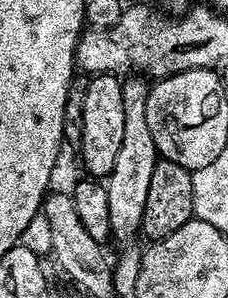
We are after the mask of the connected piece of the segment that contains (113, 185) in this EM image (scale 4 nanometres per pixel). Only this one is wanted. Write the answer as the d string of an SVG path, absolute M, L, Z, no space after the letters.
M126 77L122 79L124 93L124 141L120 141L120 153L116 157L116 165L112 165L112 173L105 180L108 193L108 221L113 242L126 245L142 229L144 217L144 201L148 201L148 185L152 185L152 169L158 164L159 154L152 141L152 129L148 129L148 97L151 84L142 77Z

